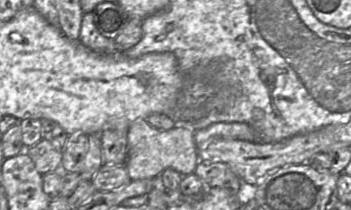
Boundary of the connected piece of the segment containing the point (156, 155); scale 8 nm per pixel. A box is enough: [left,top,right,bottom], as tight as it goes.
[125,119,200,180]

